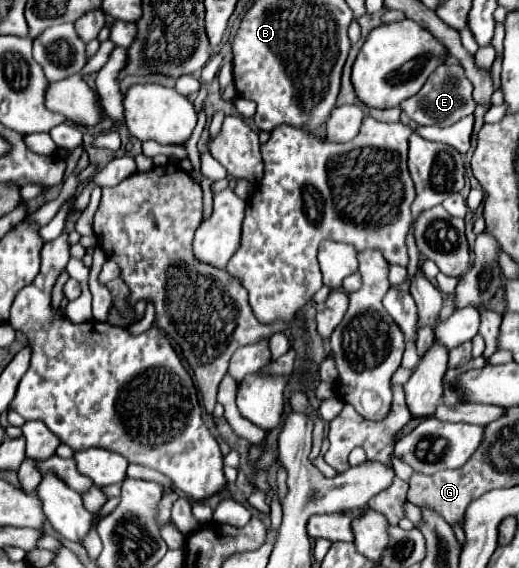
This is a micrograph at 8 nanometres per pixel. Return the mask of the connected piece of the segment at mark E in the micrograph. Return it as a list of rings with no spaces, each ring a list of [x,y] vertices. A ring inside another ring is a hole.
[[[441,64],[415,96],[401,102],[401,110],[421,126],[451,126],[461,118],[473,114],[475,110],[475,100],[471,96],[471,82],[467,80],[459,64],[453,66]]]

